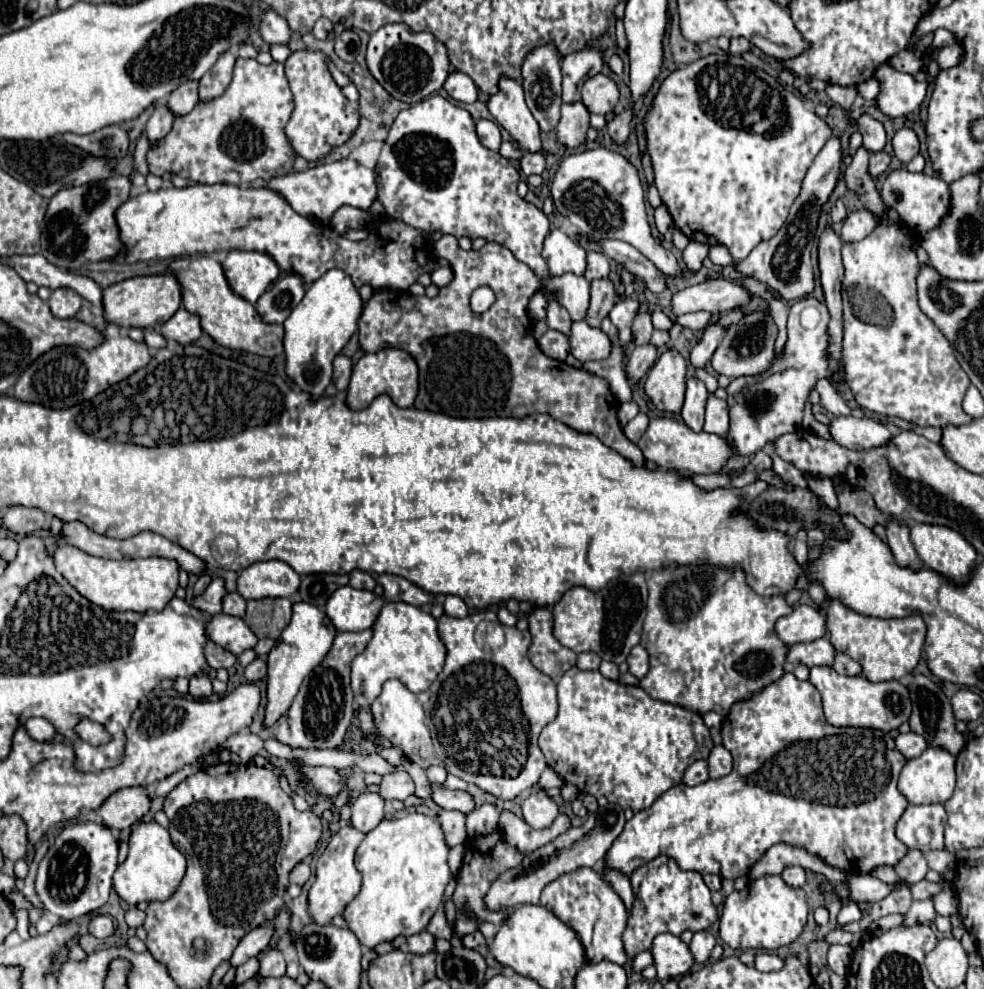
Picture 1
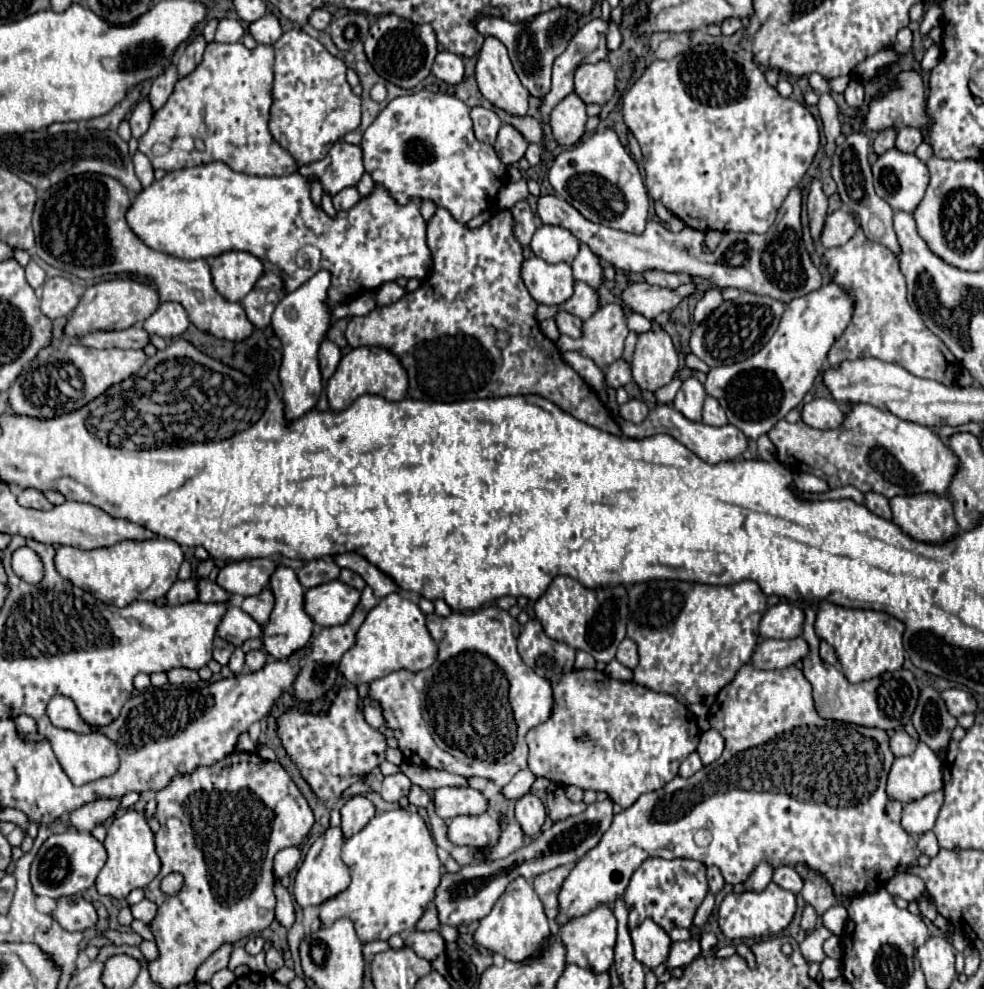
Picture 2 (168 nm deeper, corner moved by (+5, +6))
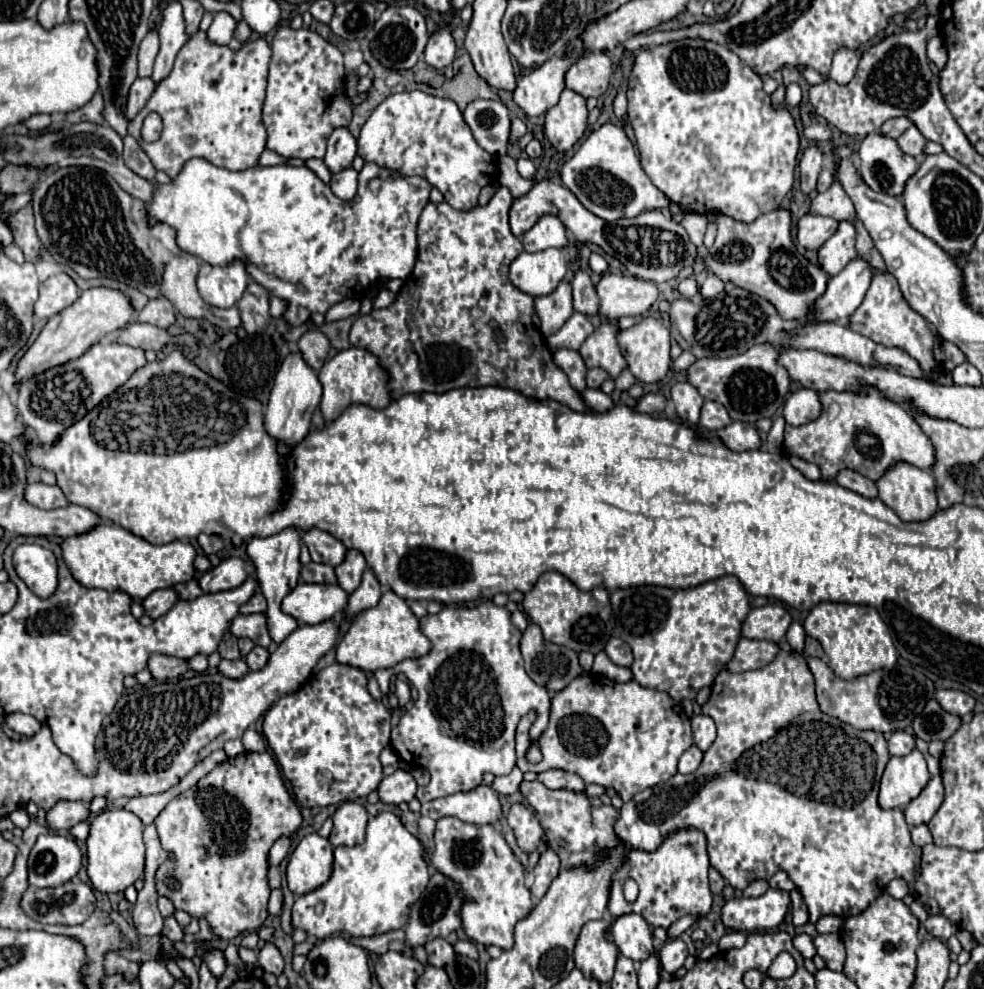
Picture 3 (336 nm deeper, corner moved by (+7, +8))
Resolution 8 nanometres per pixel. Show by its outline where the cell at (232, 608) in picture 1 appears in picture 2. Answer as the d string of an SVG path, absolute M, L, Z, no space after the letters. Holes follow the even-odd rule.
M208 578L198 580L198 600L200 602L224 602L228 598L230 594L222 590L216 582L210 582Z

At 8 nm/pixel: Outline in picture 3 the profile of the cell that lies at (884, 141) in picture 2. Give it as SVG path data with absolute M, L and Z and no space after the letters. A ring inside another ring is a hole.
M892 118L892 120L888 120L888 122L884 122L882 124L882 128L880 128L880 132L884 134L884 136L888 136L888 138L898 138L908 126L910 126L912 122L910 120L906 120L906 118Z

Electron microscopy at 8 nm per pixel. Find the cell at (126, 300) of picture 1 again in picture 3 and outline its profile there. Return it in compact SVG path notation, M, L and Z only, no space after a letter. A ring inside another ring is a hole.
M104 286L84 290L70 308L64 308L62 312L58 312L58 316L52 316L48 320L36 342L20 360L16 378L26 380L38 372L44 372L46 368L66 364L66 360L76 360L78 356L82 356L82 352L86 352L86 348L90 348L90 344L96 344L106 334L124 328L132 320L132 316L134 316L134 306L124 292Z

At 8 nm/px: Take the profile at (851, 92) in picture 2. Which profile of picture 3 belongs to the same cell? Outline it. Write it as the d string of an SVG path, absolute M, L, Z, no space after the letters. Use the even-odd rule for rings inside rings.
M842 48L842 52L838 52L838 56L834 56L834 62L832 62L832 70L830 70L830 78L842 86L846 86L854 74L858 70L858 54L856 52L850 52L846 48Z

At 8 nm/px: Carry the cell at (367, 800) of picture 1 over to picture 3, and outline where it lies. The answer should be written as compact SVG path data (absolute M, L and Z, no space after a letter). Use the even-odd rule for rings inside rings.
M344 802L332 816L334 828L330 832L332 846L354 846L364 840L364 830L368 822L368 812L358 802Z

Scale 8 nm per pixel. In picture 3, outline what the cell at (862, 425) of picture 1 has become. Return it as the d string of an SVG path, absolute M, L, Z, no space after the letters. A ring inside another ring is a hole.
M796 390L790 394L790 398L784 404L784 418L790 426L802 426L810 420L816 420L822 416L822 402L818 398L816 390Z

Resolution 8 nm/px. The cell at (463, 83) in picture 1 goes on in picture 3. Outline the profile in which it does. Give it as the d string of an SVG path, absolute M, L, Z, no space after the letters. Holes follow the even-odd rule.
M440 30L436 34L430 36L426 50L424 50L424 60L428 66L442 70L446 66L450 66L456 58L456 44L454 38L450 36L448 30Z

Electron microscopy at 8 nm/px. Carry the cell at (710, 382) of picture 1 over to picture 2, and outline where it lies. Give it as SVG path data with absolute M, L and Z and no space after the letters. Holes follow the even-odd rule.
M676 377L672 380L672 382L654 392L658 402L660 403L670 403L674 400L680 386L682 385L682 381Z

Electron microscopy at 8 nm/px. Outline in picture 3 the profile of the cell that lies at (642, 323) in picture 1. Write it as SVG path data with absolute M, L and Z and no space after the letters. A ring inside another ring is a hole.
M624 368L614 382L616 382L616 388L618 388L618 390L624 390L624 392L626 392L626 390L630 390L630 388L636 384L636 378L630 374L628 368Z

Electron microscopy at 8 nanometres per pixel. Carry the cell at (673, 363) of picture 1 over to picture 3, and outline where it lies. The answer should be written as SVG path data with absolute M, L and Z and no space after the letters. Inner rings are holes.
M642 316L638 320L638 324L634 328L628 330L620 330L618 332L618 344L622 348L622 354L628 362L630 372L636 376L636 380L652 384L652 382L660 382L672 364L670 358L670 330L654 316Z

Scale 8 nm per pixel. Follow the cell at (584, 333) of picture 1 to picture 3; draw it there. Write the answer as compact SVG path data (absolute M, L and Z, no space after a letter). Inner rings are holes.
M602 322L580 346L580 354L588 368L604 368L612 378L626 366L618 346L618 326Z

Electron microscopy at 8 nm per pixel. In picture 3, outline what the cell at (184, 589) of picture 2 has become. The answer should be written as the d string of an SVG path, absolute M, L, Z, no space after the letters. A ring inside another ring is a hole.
M162 588L158 592L152 592L144 600L144 610L148 616L158 618L158 616L166 614L176 602L178 602L178 592L174 588Z

